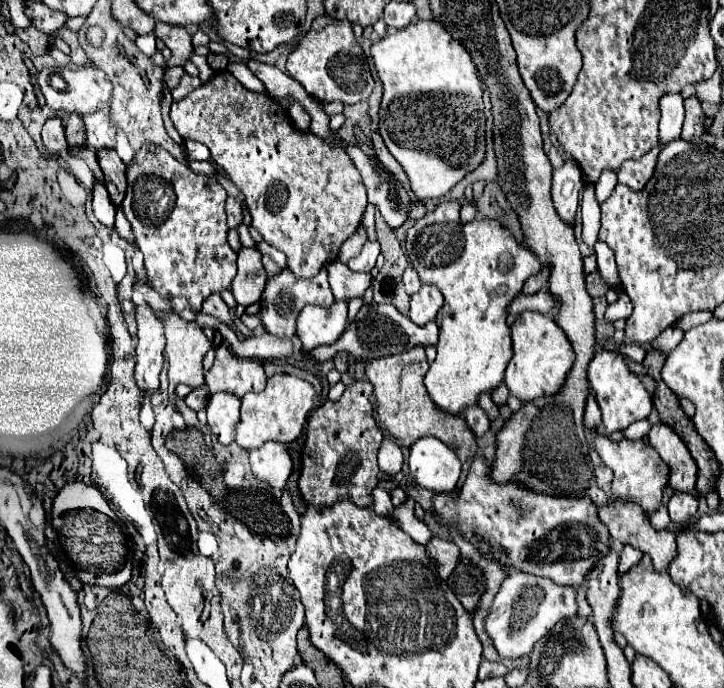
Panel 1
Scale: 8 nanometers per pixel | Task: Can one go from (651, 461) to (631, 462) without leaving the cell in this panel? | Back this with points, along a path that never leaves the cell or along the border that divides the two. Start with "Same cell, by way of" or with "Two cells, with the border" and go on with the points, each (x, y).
Same cell, by way of (641, 456)

